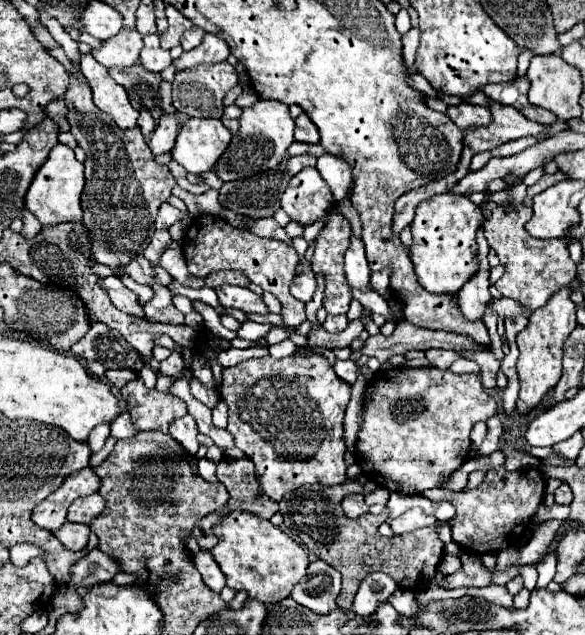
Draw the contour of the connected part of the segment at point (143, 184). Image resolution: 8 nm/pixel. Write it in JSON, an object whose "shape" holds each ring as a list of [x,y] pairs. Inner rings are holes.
{"shape":[[[70,76],[70,86],[64,98],[70,104],[70,132],[74,134],[78,146],[86,152],[82,222],[92,240],[92,254],[96,262],[106,264],[116,272],[116,276],[122,276],[132,258],[136,258],[150,244],[150,234],[156,230],[154,220],[158,206],[168,200],[176,180],[168,166],[156,164],[140,128],[122,130],[114,126],[112,130],[112,118],[94,106],[92,92],[86,82]],[[70,96],[74,96],[72,104]]]}

